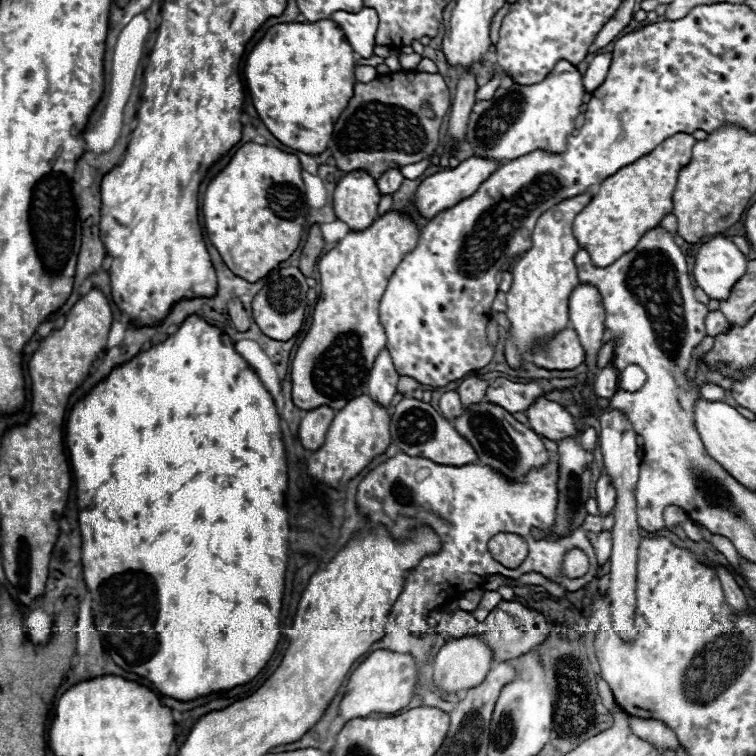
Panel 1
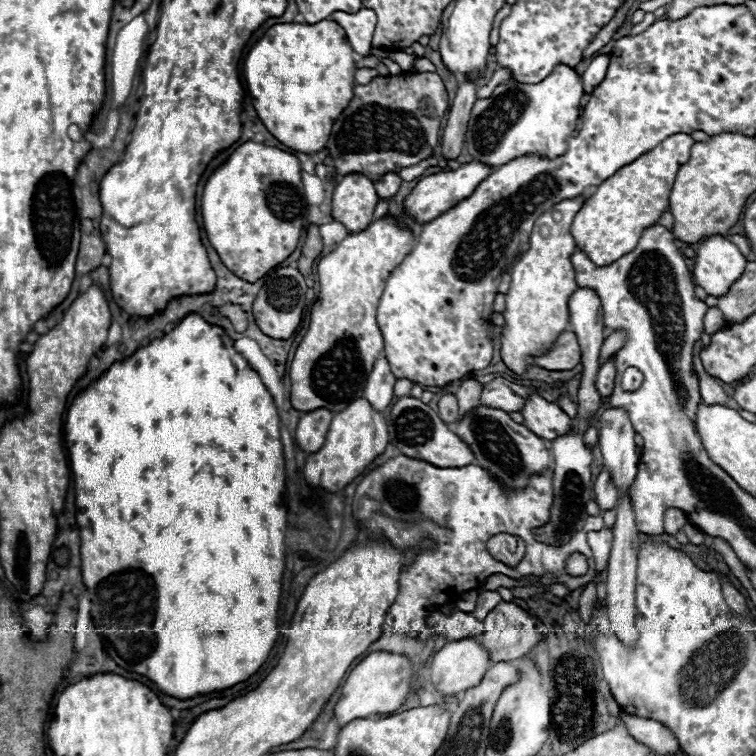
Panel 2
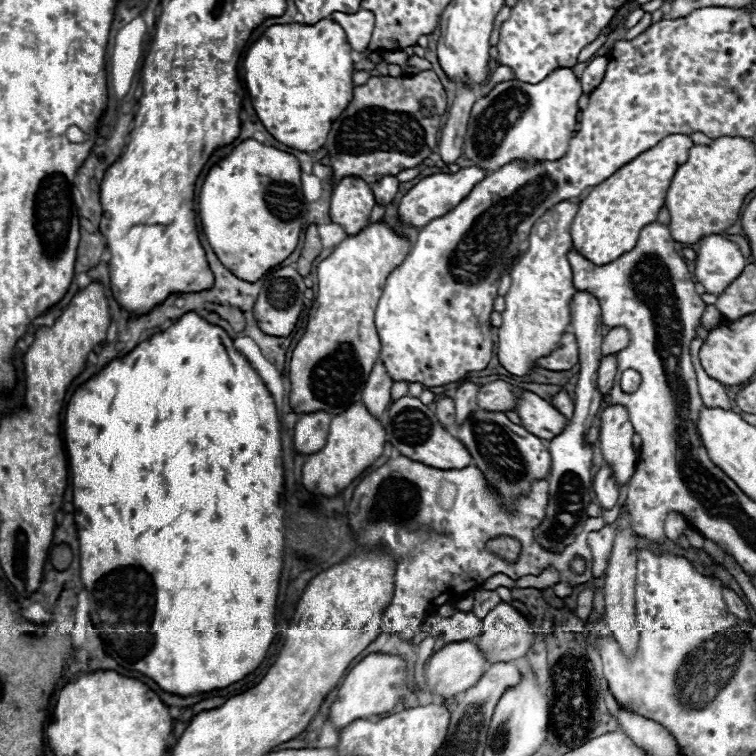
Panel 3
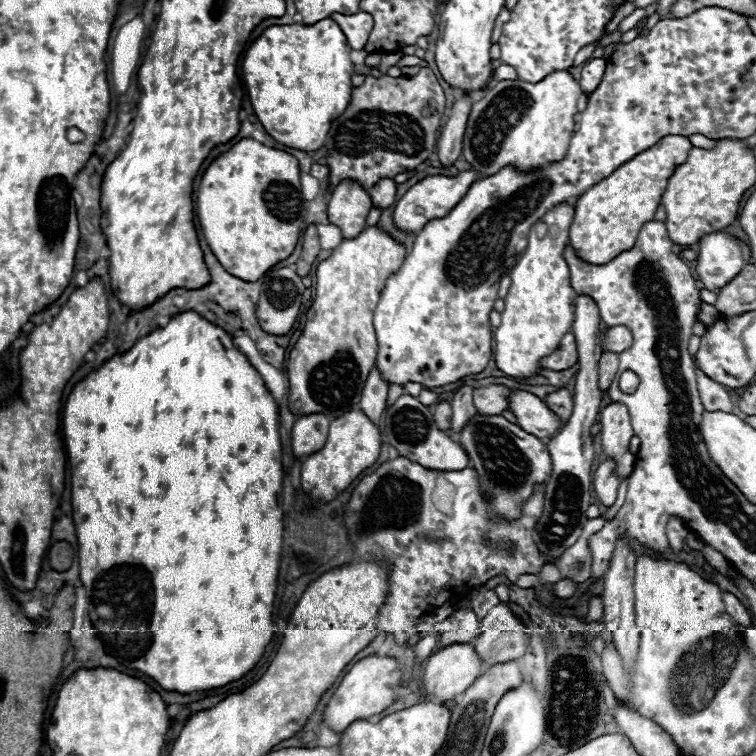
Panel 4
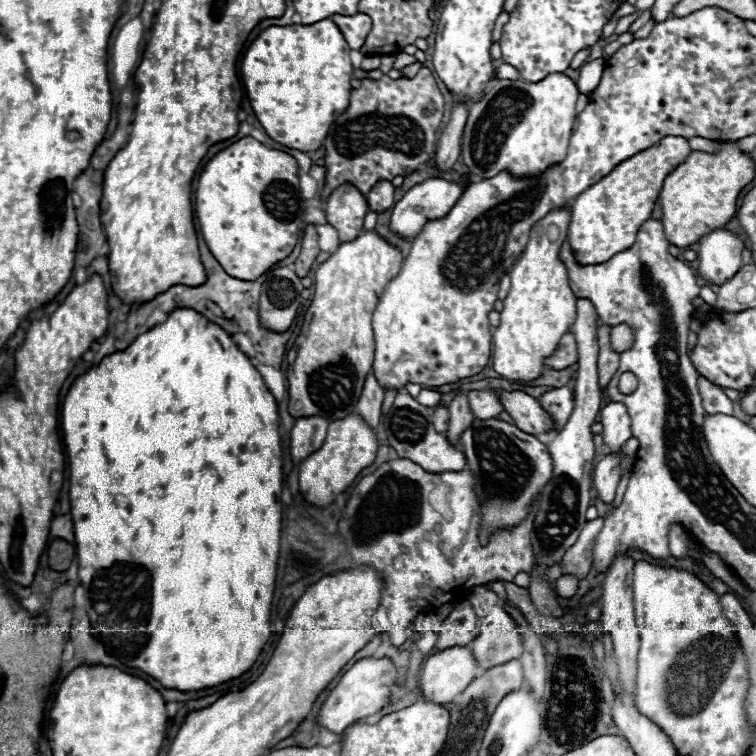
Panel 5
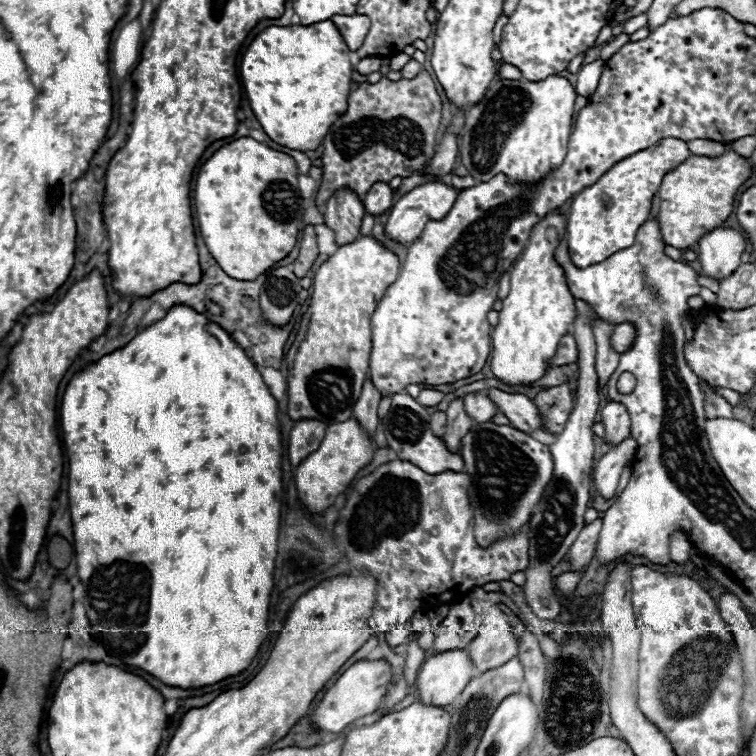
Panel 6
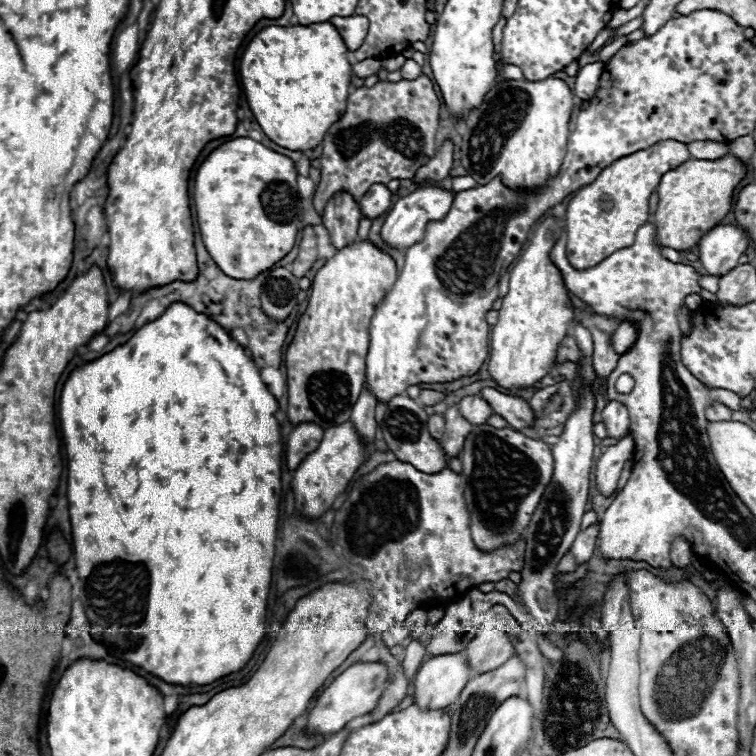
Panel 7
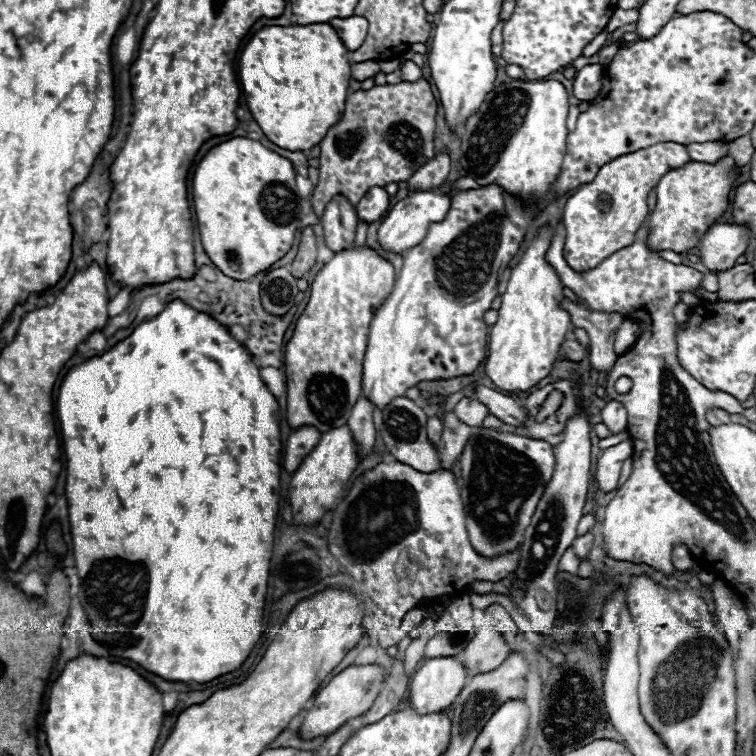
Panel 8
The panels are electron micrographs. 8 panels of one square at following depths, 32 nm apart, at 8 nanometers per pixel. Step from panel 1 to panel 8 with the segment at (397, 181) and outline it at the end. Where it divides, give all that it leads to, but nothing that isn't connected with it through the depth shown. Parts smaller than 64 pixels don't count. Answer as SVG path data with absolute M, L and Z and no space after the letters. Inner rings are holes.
M372 188L364 194L364 198L356 204L356 216L358 222L368 222L374 224L376 220L380 220L390 208L390 196L386 194L384 188Z

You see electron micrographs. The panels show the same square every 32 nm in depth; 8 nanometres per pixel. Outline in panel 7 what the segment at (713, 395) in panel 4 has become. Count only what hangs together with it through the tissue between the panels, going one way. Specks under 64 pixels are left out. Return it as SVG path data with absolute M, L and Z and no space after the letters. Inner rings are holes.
M714 404L714 406L708 406L706 410L706 418L710 422L720 422L720 420L728 420L732 416L732 412L726 408L726 406L720 406L720 404Z

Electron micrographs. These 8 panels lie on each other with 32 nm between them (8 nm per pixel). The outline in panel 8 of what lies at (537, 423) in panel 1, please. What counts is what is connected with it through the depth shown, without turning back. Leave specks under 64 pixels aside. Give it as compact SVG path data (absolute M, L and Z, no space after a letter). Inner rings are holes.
M476 384L474 398L478 402L482 402L492 416L496 416L498 420L502 420L506 424L520 426L526 420L526 412L510 396L504 396L500 392L496 392L496 390L490 390L490 388L482 386L482 384Z

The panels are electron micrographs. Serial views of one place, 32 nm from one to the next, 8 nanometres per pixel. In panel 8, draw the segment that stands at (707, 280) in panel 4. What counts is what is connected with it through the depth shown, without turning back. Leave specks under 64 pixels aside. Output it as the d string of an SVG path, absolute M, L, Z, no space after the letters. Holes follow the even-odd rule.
M716 222L700 242L700 258L710 270L732 268L748 248L750 238L752 230L746 224Z

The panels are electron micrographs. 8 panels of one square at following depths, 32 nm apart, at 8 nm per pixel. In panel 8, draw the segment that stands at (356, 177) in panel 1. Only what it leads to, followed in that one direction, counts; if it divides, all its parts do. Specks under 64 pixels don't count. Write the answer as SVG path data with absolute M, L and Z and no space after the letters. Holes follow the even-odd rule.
M336 196L328 202L320 222L324 228L324 242L332 252L348 250L354 244L358 226L356 208L350 206L342 196Z

